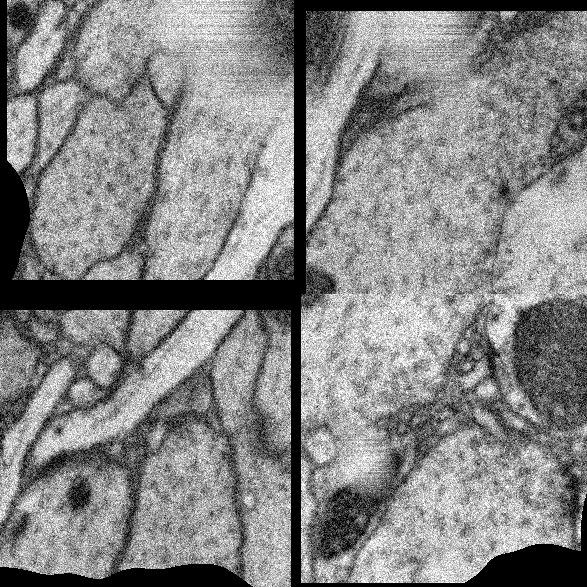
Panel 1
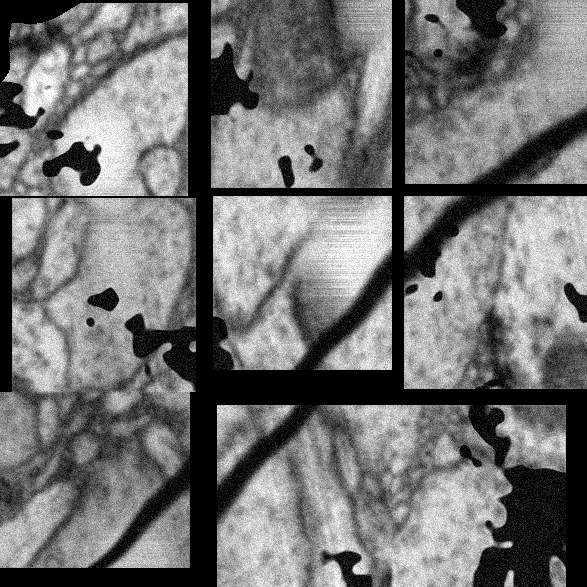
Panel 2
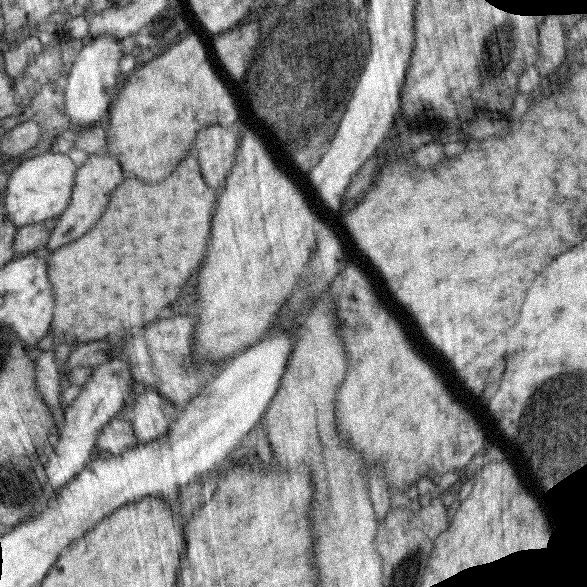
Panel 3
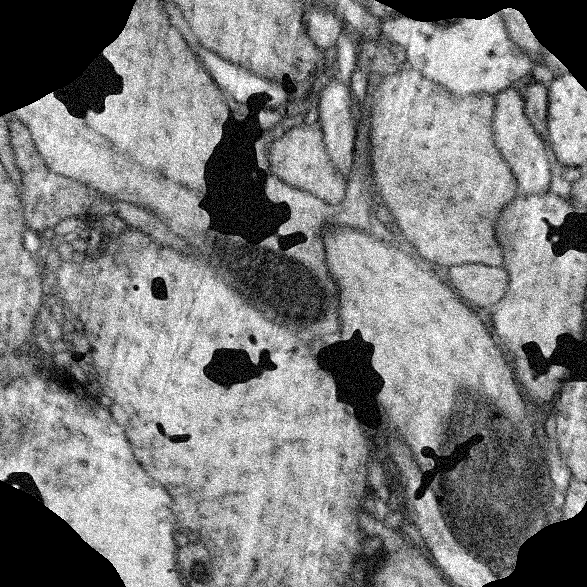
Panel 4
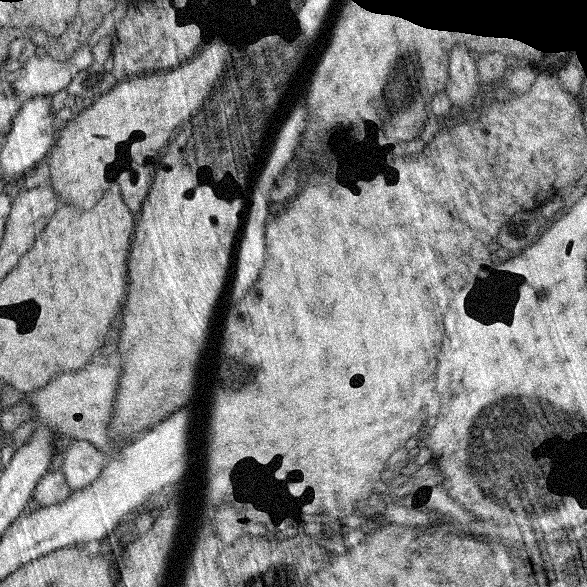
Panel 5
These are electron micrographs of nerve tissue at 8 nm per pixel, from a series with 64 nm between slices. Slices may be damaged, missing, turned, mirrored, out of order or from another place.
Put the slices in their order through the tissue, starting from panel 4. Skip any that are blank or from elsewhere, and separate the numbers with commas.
4, 2, 3, 5, 1

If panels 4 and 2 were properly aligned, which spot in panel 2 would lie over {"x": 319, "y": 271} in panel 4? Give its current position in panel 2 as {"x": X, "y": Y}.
{"x": 284, "y": 285}

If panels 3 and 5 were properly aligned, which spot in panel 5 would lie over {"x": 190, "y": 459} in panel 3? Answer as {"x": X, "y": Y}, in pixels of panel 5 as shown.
{"x": 128, "y": 500}

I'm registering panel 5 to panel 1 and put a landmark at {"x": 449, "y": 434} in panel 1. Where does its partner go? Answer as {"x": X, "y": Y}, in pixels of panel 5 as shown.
{"x": 368, "y": 543}

